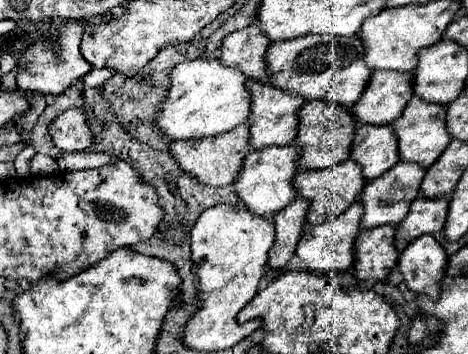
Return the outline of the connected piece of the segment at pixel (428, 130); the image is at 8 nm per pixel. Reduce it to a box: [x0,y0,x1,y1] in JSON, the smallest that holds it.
[394,97,450,169]

